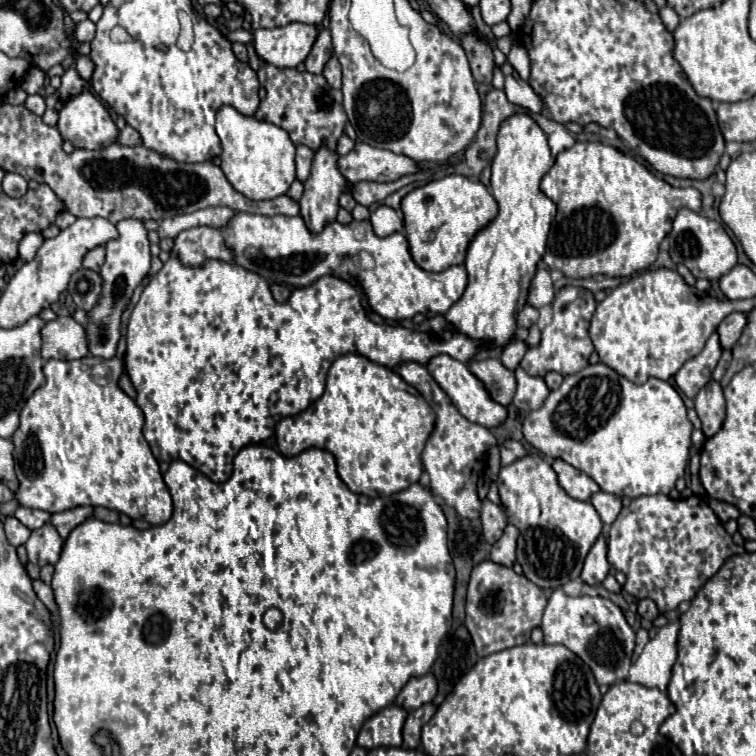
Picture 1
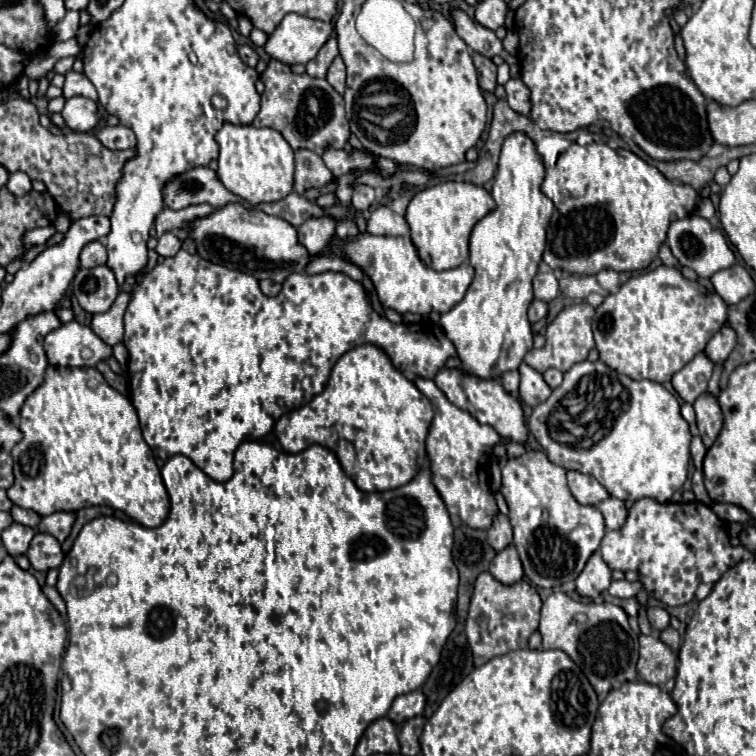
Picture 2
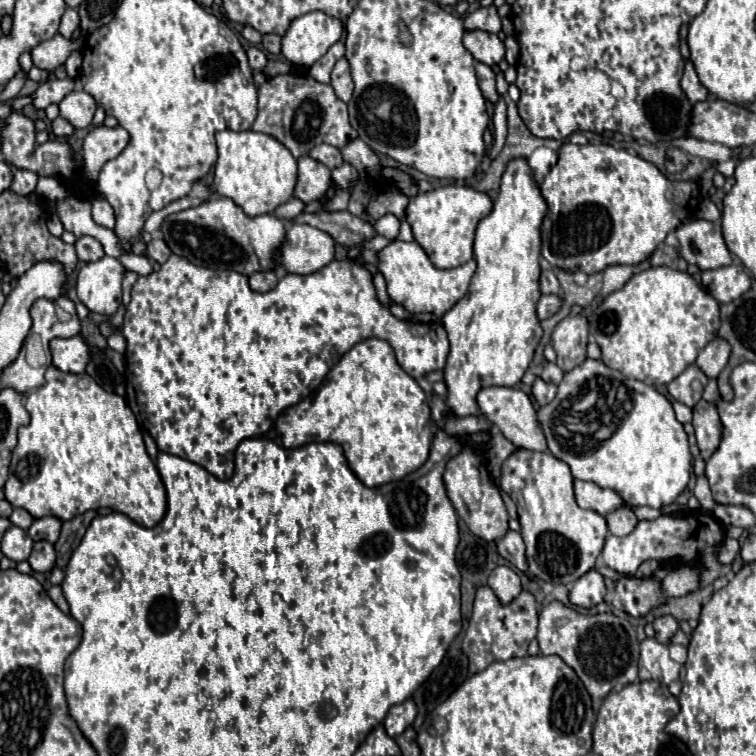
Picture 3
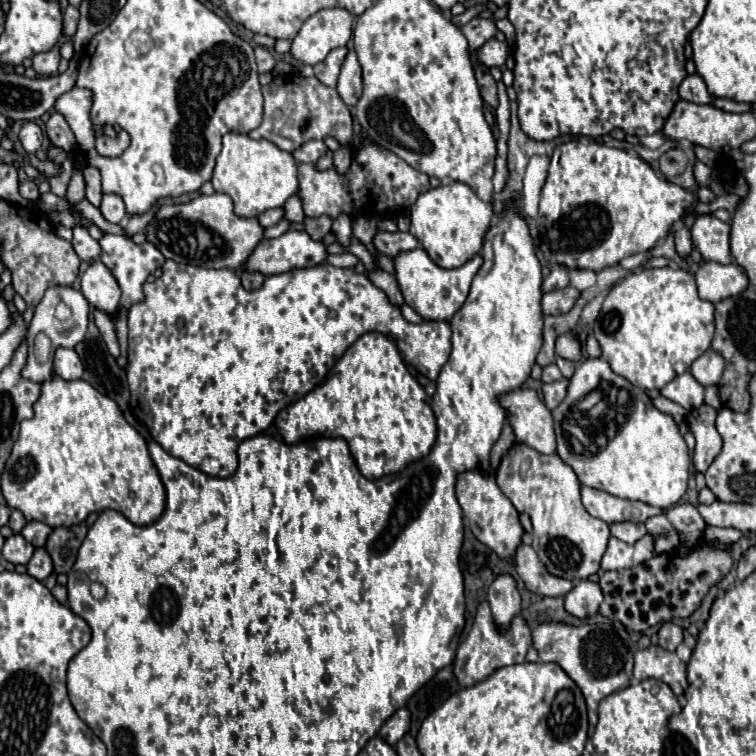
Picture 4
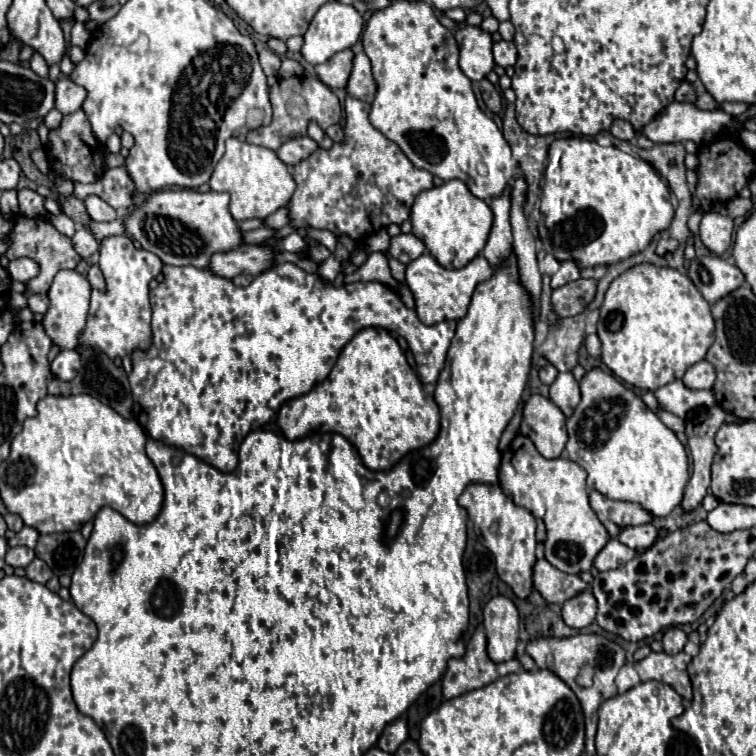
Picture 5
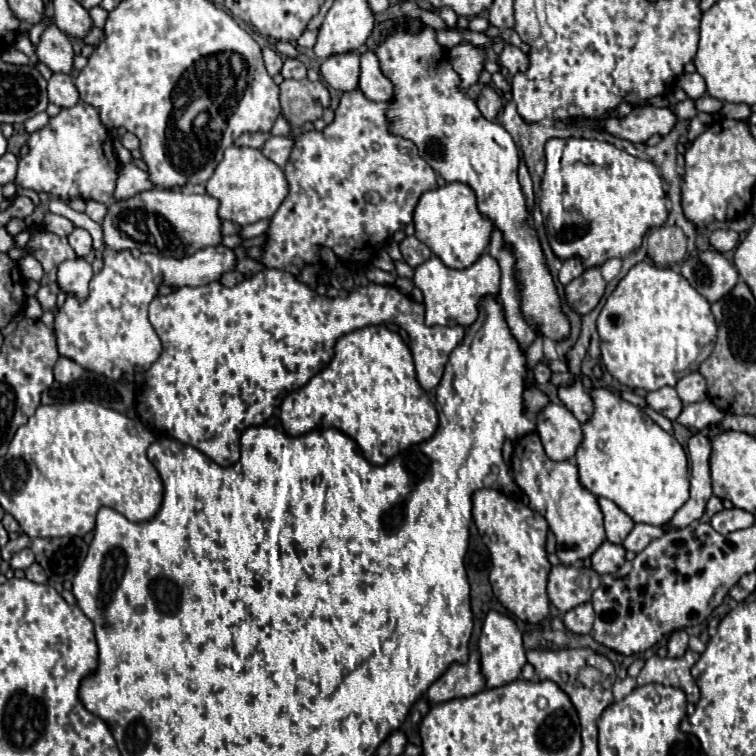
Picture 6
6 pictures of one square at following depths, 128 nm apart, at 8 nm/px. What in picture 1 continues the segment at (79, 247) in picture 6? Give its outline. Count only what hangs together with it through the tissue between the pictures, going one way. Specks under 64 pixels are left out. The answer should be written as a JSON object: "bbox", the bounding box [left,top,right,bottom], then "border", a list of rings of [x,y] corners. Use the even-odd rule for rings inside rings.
{"bbox":[84,246,106,272],"border":[[[98,246],[98,248],[90,250],[90,252],[84,256],[84,268],[98,272],[98,270],[100,270],[100,266],[104,264],[104,256],[106,256],[106,250],[104,250],[102,246]]]}

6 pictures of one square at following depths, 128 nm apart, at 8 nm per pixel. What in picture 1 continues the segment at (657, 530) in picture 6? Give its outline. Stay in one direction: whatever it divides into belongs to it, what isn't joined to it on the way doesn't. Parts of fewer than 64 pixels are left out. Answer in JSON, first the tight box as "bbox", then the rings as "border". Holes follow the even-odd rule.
{"bbox":[590,492,622,526],"border":[[[596,492],[596,496],[590,496],[590,502],[606,526],[610,526],[616,520],[616,516],[620,514],[620,508],[622,508],[622,500],[608,492]]]}

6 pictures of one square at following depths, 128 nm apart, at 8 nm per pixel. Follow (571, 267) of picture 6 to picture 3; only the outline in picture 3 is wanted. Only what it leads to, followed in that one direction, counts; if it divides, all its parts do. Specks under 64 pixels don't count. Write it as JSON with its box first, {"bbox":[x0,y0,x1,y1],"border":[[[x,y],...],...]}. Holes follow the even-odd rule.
{"bbox":[540,270,560,294],"border":[[[544,270],[540,274],[540,292],[542,294],[560,294],[560,284],[554,270]]]}

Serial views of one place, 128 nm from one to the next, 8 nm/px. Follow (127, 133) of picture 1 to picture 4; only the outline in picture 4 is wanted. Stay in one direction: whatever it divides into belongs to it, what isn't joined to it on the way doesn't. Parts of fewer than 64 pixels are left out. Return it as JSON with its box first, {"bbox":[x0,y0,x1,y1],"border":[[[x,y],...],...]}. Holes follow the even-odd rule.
{"bbox":[95,130,130,158],"border":[[[120,130],[116,138],[106,135],[97,137],[95,149],[101,156],[114,158],[120,156],[128,148],[128,144],[130,144],[130,136],[124,130]]]}

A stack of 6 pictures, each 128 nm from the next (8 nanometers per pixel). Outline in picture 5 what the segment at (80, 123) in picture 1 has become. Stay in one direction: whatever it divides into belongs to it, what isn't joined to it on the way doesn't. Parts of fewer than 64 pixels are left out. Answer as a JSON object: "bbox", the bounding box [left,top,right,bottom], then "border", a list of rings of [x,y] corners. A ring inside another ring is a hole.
{"bbox":[56,78,86,114],"border":[[[60,78],[56,82],[56,108],[62,114],[78,112],[82,108],[84,98],[86,98],[86,90],[74,84],[70,78]]]}

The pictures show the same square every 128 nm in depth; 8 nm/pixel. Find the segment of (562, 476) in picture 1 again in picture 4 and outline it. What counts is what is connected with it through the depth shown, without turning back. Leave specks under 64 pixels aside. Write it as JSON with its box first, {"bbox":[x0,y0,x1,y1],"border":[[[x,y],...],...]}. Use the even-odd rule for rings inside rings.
{"bbox":[582,486,662,524],"border":[[[582,486],[582,504],[588,514],[592,514],[608,524],[622,522],[622,520],[646,522],[650,516],[656,516],[662,512],[660,508],[652,508],[644,502],[622,500],[618,496],[604,492],[604,490],[588,488],[588,486]]]}

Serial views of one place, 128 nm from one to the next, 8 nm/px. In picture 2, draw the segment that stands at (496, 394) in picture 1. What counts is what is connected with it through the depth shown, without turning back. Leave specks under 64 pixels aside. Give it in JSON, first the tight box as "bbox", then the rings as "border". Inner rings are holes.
{"bbox":[500,370,520,394],"border":[[[510,370],[510,372],[504,372],[504,374],[500,374],[500,384],[504,386],[504,390],[506,392],[510,392],[510,394],[516,394],[518,392],[518,384],[520,384],[520,374],[516,372],[516,370]]]}

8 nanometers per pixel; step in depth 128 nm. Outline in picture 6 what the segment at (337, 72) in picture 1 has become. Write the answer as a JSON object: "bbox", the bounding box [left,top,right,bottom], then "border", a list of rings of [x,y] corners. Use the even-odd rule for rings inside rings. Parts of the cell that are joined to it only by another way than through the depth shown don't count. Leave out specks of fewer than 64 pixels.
{"bbox":[358,50,394,102],"border":[[[370,50],[360,56],[358,88],[372,102],[386,102],[386,100],[392,98],[392,92],[394,92],[390,80],[382,74],[382,70],[376,62],[376,56]]]}

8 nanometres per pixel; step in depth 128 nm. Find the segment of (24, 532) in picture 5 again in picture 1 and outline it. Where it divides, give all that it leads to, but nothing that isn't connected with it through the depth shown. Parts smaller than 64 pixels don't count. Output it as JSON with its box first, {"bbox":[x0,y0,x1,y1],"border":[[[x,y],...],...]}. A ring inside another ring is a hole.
{"bbox":[50,506,94,538],"border":[[[92,506],[72,508],[72,510],[66,510],[66,512],[54,514],[50,522],[56,526],[58,534],[60,534],[62,538],[66,538],[66,536],[72,532],[72,528],[76,528],[78,524],[86,522],[88,518],[92,518],[92,514],[94,514],[94,508],[92,508]]]}

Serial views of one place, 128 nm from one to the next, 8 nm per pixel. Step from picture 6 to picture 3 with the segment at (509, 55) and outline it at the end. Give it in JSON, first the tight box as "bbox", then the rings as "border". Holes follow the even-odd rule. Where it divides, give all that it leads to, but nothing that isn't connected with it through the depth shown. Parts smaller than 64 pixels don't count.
{"bbox":[464,30,504,66],"border":[[[466,30],[464,46],[474,56],[474,60],[484,62],[488,66],[498,64],[504,58],[504,44],[496,34],[484,30]]]}

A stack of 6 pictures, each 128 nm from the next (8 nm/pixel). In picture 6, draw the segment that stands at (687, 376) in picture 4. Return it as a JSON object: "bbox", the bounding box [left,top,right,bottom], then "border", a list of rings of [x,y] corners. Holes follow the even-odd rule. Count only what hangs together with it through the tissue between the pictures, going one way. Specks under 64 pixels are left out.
{"bbox":[646,386,684,422],"border":[[[664,386],[664,388],[660,388],[660,390],[648,392],[646,400],[648,400],[648,406],[650,406],[652,410],[660,412],[662,416],[670,418],[672,422],[678,418],[678,414],[680,414],[682,408],[684,408],[684,404],[682,404],[682,400],[680,400],[676,388],[672,388],[672,386]]]}

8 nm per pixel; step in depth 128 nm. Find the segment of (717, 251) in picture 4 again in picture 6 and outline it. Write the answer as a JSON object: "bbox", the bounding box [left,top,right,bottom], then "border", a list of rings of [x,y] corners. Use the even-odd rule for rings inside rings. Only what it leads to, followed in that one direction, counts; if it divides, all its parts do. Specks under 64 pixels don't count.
{"bbox":[710,228,740,252],"border":[[[718,228],[710,234],[710,244],[718,250],[718,252],[730,252],[736,248],[740,236],[738,232],[734,230],[724,230],[724,228]]]}

